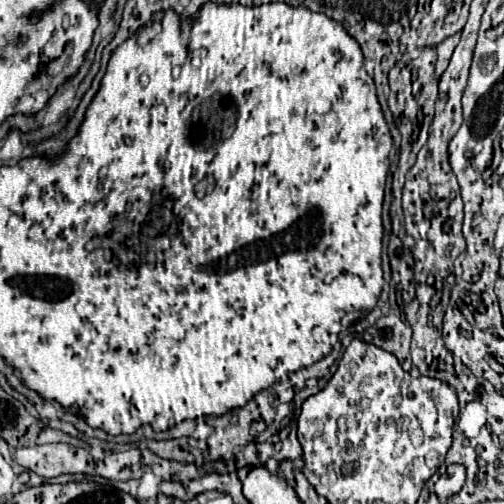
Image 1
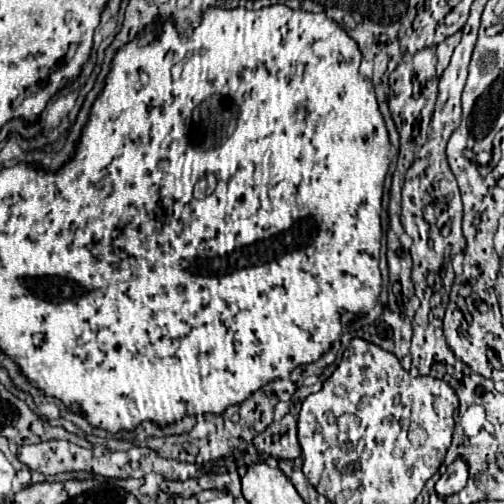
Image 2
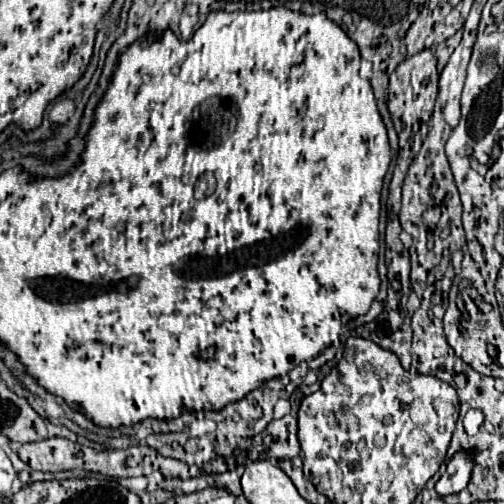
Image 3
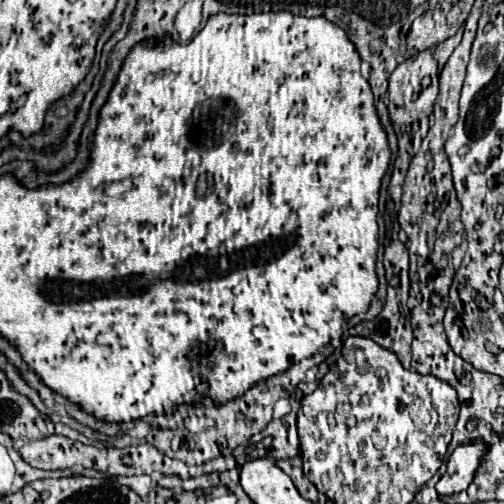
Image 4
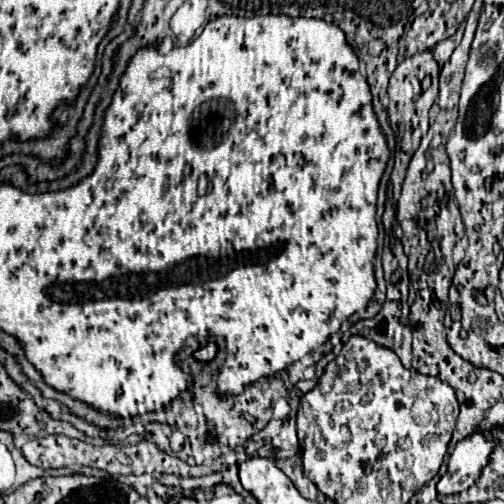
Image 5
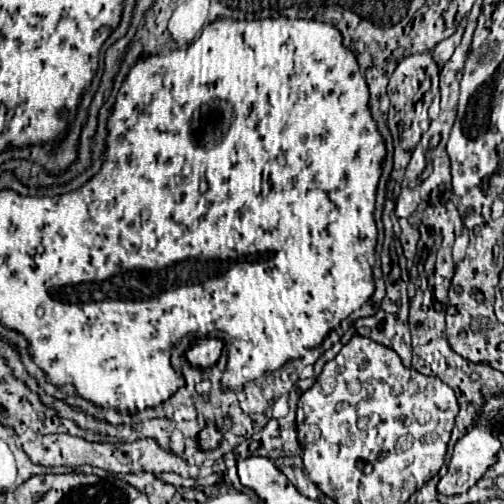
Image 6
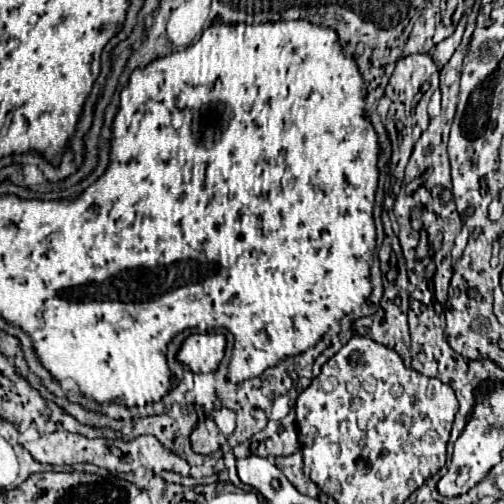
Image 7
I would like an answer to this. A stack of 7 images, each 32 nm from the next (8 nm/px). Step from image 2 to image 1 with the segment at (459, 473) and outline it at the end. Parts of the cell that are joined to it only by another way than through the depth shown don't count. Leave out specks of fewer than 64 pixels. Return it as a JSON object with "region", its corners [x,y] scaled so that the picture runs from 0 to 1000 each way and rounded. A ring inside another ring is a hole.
{"region":[[[893,921],[885,929],[885,940],[873,944],[873,952],[861,960],[861,972],[873,992],[885,992],[917,972],[925,956],[925,925],[921,921]]]}

